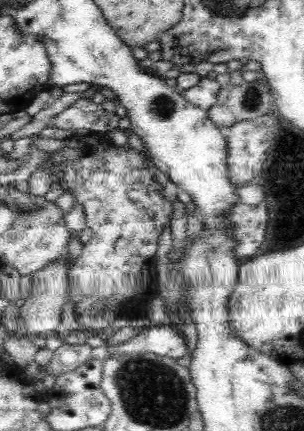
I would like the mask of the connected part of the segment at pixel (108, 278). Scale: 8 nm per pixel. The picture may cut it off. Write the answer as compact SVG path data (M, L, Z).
M129 144L123 147L113 147L111 148L111 152L105 150L99 152L99 154L97 154L97 152L85 152L85 154L83 154L83 150L69 150L69 148L67 148L67 150L61 150L61 152L57 151L57 154L53 156L53 162L55 162L57 168L59 168L59 160L65 160L65 162L69 160L69 162L71 162L71 164L67 166L65 176L63 176L63 182L65 182L65 188L71 188L71 190L75 192L75 198L77 198L75 201L85 206L85 220L87 221L87 226L92 230L92 237L83 244L81 253L70 264L68 270L68 297L70 298L71 304L75 306L72 310L77 326L79 326L80 330L88 332L83 333L87 334L85 335L86 337L97 337L101 334L101 330L109 328L109 326L119 318L119 308L99 307L99 304L109 304L109 302L121 302L121 304L125 304L125 302L129 302L129 300L133 300L133 298L151 299L155 296L154 263L156 260L155 251L157 250L157 238L159 238L159 234L161 234L161 230L163 230L163 224L169 220L169 214L172 213L172 206L168 201L165 202L165 200L161 200L161 188L159 188L157 184L153 184L151 176L147 174L147 170L145 170L145 158L139 154L139 151L129 146Z

